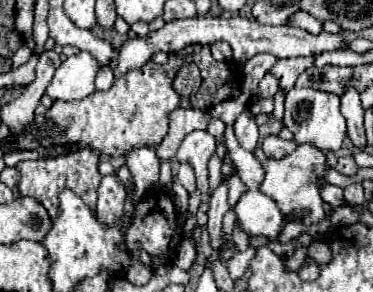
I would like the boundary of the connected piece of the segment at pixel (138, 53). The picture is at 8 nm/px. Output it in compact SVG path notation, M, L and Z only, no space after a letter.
M196 16L196 18L186 18L186 20L176 20L176 22L168 22L164 28L150 32L146 38L134 38L124 42L124 46L118 50L118 58L114 60L114 66L110 64L110 68L114 70L114 76L120 78L122 74L126 74L132 68L140 68L144 66L144 62L150 60L150 54L154 52L178 52L186 46L192 44L214 44L218 40L224 40L232 46L234 50L234 60L246 62L252 56L260 54L260 52L270 52L278 58L294 58L294 56L310 56L310 54L322 54L322 52L332 52L332 50L340 50L346 48L342 44L342 38L338 34L308 34L306 30L300 28L292 28L292 26L264 26L258 24L256 20L250 18L242 18L242 16Z

